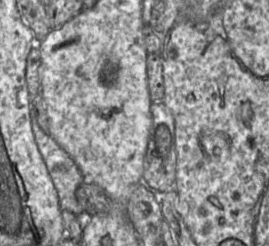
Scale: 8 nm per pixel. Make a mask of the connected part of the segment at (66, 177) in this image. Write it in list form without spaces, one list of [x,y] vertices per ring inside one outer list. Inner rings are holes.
[[[32,108],[30,117],[35,141],[57,191],[61,209],[72,212],[79,217],[80,222],[87,223],[91,216],[87,215],[76,198],[76,190],[84,181],[79,167],[68,153],[41,129]]]

